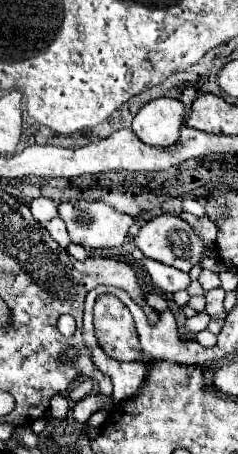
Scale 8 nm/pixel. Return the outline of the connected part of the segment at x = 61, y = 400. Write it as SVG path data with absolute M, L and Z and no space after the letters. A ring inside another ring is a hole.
M55 394L51 398L51 408L49 408L53 418L65 418L69 412L69 400L63 394Z

